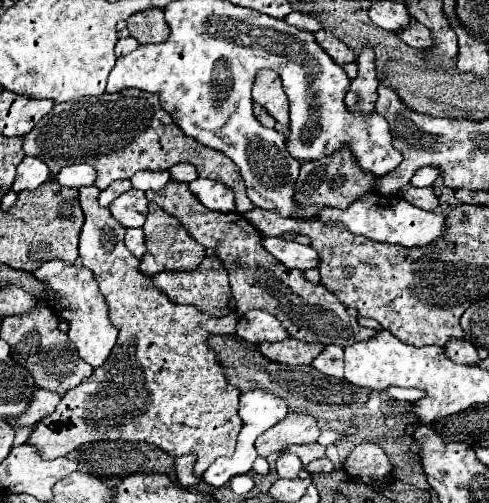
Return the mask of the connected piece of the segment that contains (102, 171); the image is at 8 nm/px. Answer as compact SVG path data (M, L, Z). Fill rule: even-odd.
M122 89L122 93L102 93L98 97L84 97L72 103L56 103L48 115L44 115L30 133L22 135L22 149L26 155L38 157L50 169L50 175L64 165L88 163L96 169L96 185L104 191L112 181L130 179L136 171L166 171L176 163L190 161L200 177L216 179L236 193L238 213L246 213L254 203L246 197L246 185L240 177L238 167L220 151L200 145L192 137L186 137L172 117L160 107L156 93L146 93L140 89ZM108 113L156 113L150 119L126 119L122 125L110 125ZM156 123L162 127L156 129Z

